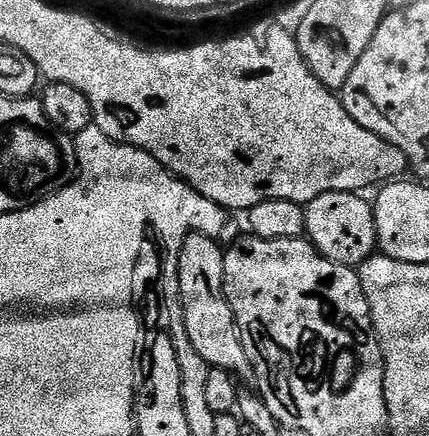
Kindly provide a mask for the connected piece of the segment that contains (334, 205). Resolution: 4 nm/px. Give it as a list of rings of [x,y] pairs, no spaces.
[[[331,192],[314,198],[306,205],[306,236],[330,262],[358,266],[377,251],[374,207],[354,192]]]

